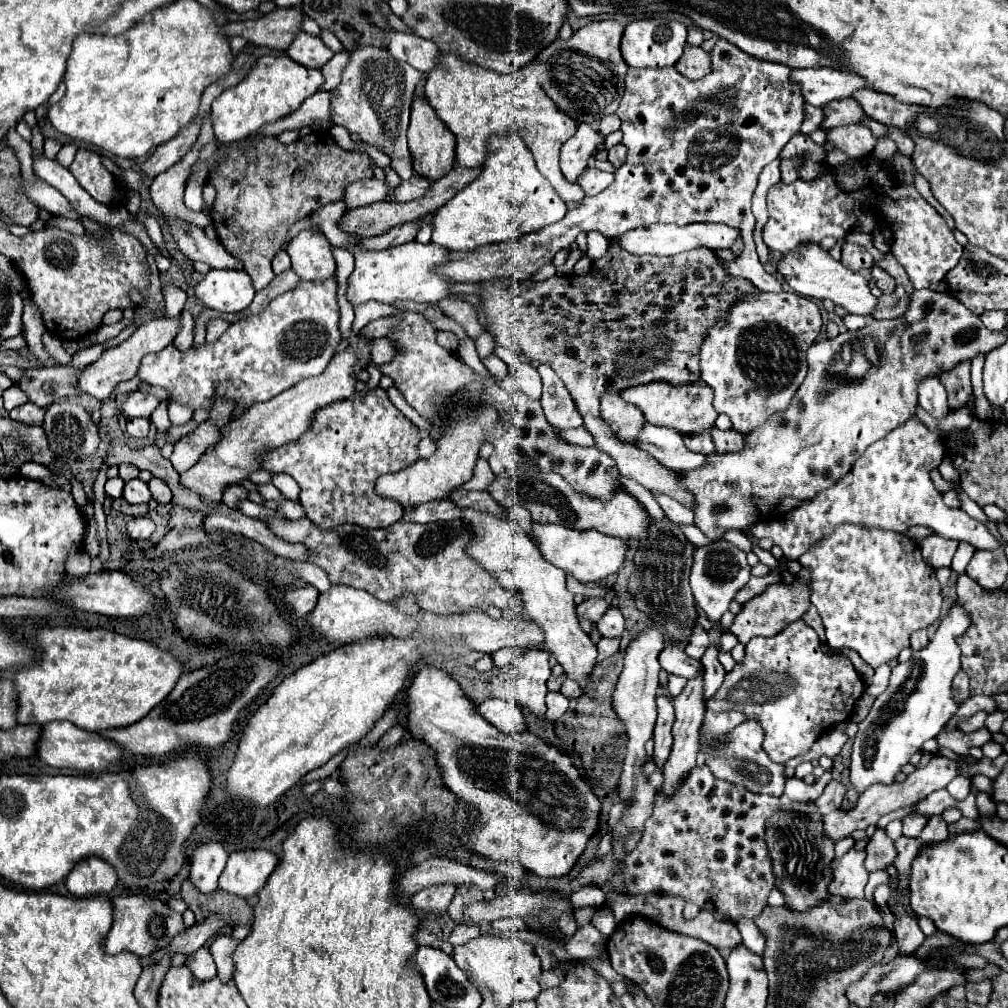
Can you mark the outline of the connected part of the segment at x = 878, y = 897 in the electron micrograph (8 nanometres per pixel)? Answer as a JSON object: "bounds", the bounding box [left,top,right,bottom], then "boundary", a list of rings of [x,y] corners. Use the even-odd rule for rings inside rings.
{"bounds":[873,884,891,906],"boundary":[[[881,884],[881,886],[877,886],[875,888],[875,892],[873,892],[873,896],[875,896],[875,904],[877,906],[887,906],[889,904],[889,898],[891,898],[891,886],[889,884]]]}

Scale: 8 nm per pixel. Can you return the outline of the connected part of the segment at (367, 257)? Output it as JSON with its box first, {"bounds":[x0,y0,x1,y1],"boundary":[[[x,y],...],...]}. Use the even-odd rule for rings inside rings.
{"bounds":[343,238,451,308],"boundary":[[[353,238],[347,246],[343,246],[355,256],[355,270],[347,278],[347,292],[345,298],[351,302],[353,308],[359,304],[365,304],[369,300],[389,304],[393,306],[395,302],[421,302],[421,304],[431,304],[443,300],[449,292],[447,288],[451,286],[449,280],[441,278],[435,274],[435,266],[445,262],[449,250],[429,242],[429,244],[419,244],[419,242],[407,242],[395,248],[387,250],[367,250],[361,246],[359,238]]]}

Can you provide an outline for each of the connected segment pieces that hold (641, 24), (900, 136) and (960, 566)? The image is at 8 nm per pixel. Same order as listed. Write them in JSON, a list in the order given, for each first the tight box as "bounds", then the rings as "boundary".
[{"bounds":[621,18,687,68],"boundary":[[[643,18],[627,24],[621,38],[621,54],[625,62],[633,68],[663,68],[673,66],[681,54],[687,40],[685,24],[671,18]]]},{"bounds":[889,126,915,156],"boundary":[[[889,126],[889,136],[897,142],[901,154],[905,154],[905,156],[911,156],[911,154],[913,154],[913,146],[915,146],[915,142],[913,142],[901,128],[897,128],[897,126],[891,128],[891,126]]]},{"bounds":[951,542,973,572],"boundary":[[[959,542],[959,548],[957,548],[957,552],[955,552],[955,558],[953,558],[953,564],[951,564],[951,568],[955,570],[955,572],[963,572],[965,570],[965,566],[967,566],[967,562],[971,560],[971,556],[973,556],[973,546],[969,546],[969,544],[965,544],[965,542]]]}]

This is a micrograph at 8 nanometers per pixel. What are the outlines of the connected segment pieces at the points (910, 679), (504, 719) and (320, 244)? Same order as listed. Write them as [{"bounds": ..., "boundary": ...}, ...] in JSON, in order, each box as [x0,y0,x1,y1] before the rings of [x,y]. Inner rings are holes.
[{"bounds":[851,604,969,794],"boundary":[[[955,604],[949,614],[943,618],[941,626],[937,628],[935,636],[929,640],[929,644],[915,652],[913,658],[907,662],[901,662],[893,668],[891,682],[883,694],[879,694],[867,714],[867,718],[859,724],[859,732],[853,742],[853,754],[851,754],[851,784],[861,794],[871,784],[893,784],[895,776],[903,770],[905,764],[909,764],[911,756],[915,752],[921,752],[923,742],[937,736],[947,720],[955,714],[957,702],[953,702],[951,694],[951,682],[953,676],[961,670],[959,662],[959,646],[955,638],[963,634],[969,626],[969,616],[965,610]],[[881,722],[883,730],[875,732],[875,748],[873,754],[865,754],[865,742],[867,738],[873,738],[873,724]]]},{"bounds":[477,700,525,734],"boundary":[[[485,700],[477,706],[479,714],[497,730],[505,734],[521,734],[525,730],[525,720],[517,702],[503,702],[503,700]]]},{"bounds":[285,230,335,282],"boundary":[[[301,230],[285,250],[291,256],[291,268],[301,276],[301,280],[321,282],[335,272],[331,244],[321,232]]]}]

